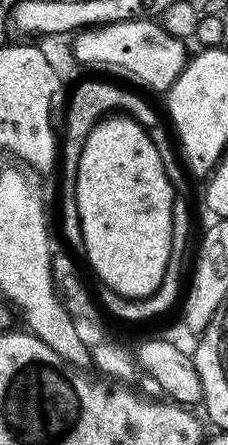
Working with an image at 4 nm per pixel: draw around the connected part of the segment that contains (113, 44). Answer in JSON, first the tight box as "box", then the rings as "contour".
{"box":[72,19,190,90],"contour":[[[155,19],[120,21],[84,30],[75,37],[72,52],[80,64],[113,64],[133,72],[144,84],[167,90],[184,69],[190,52],[184,49],[185,41],[172,37]]]}

